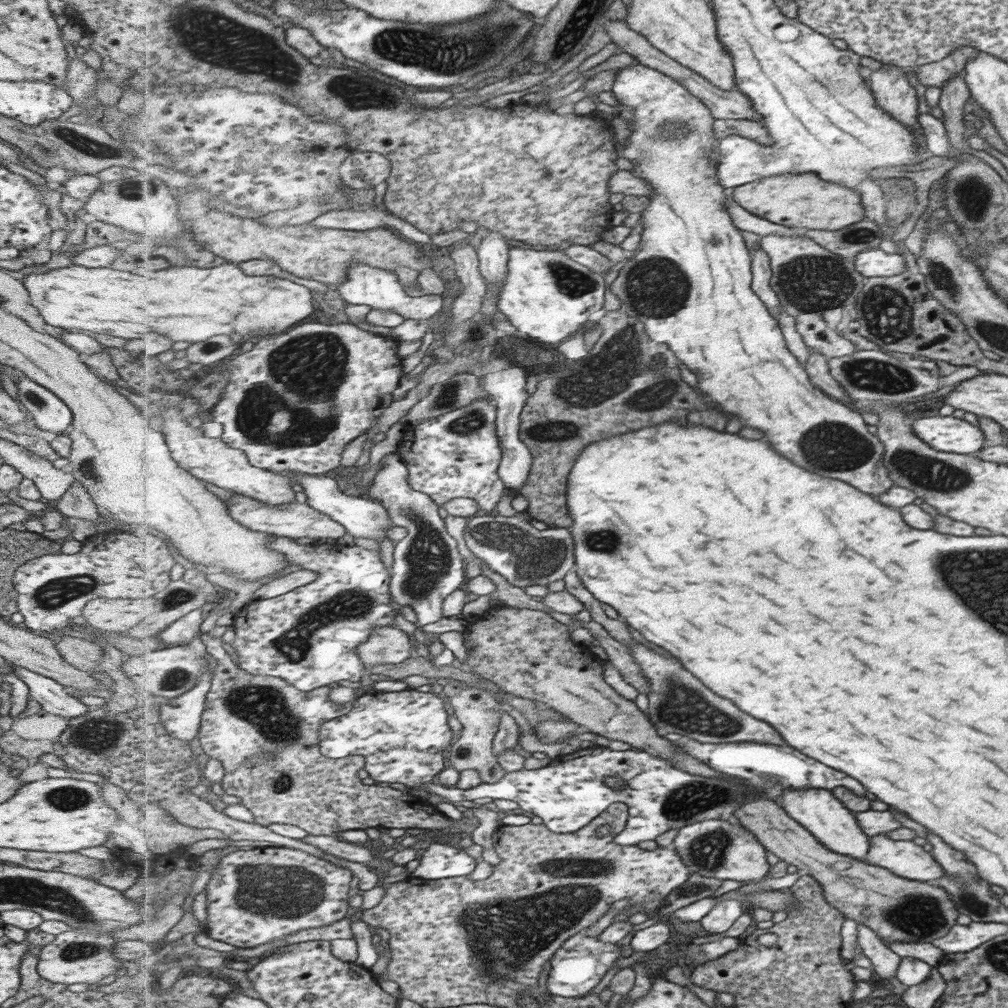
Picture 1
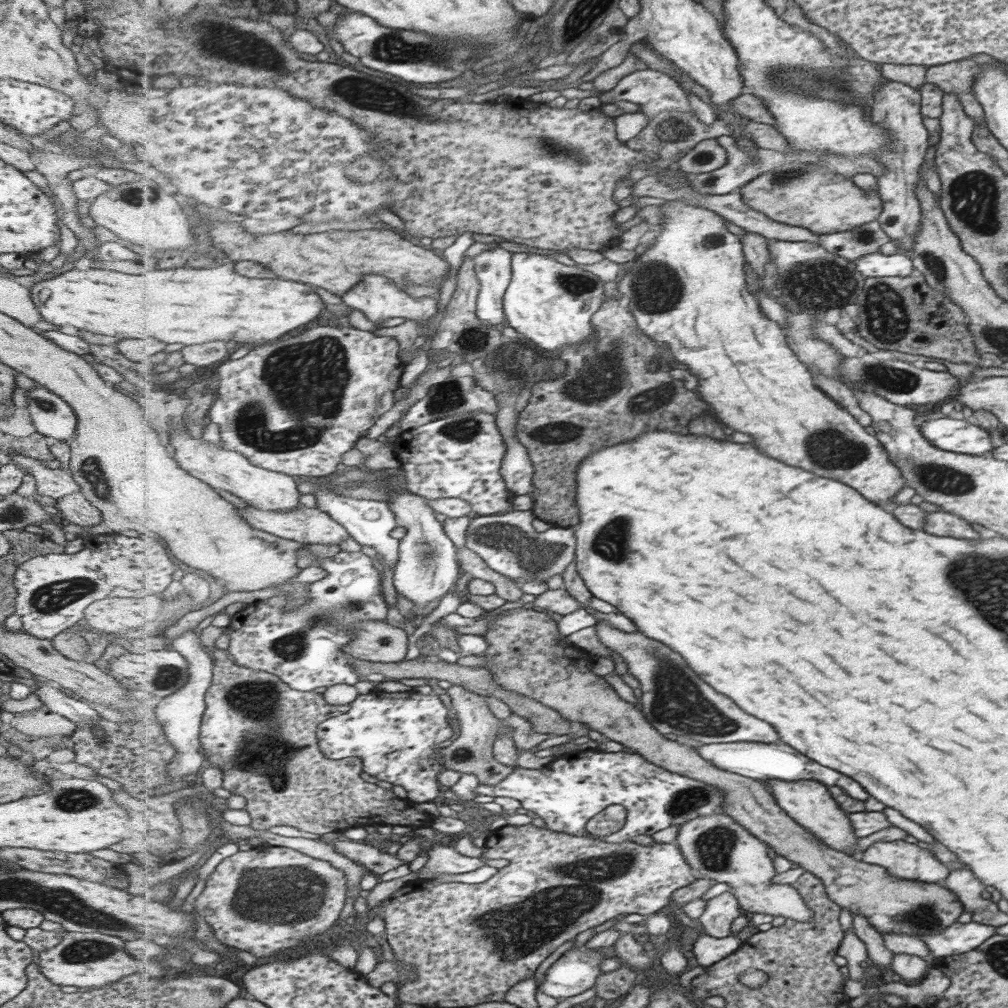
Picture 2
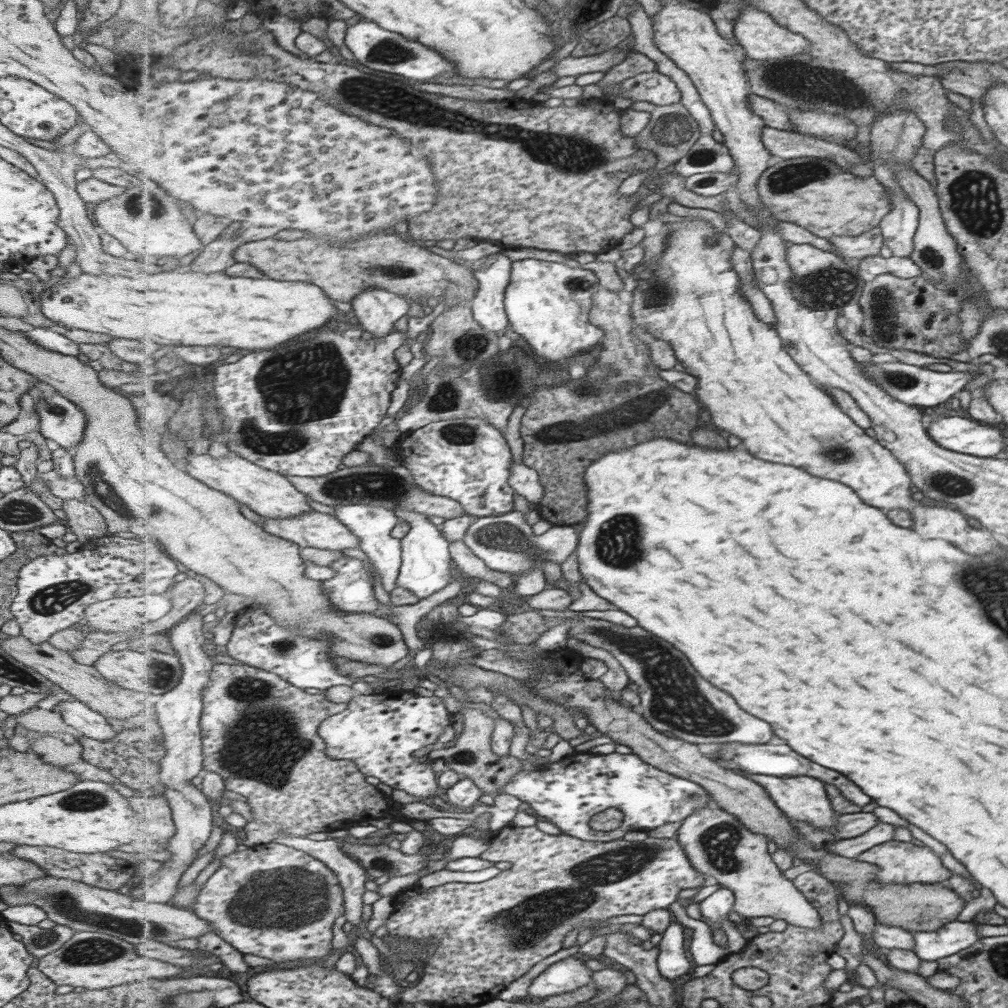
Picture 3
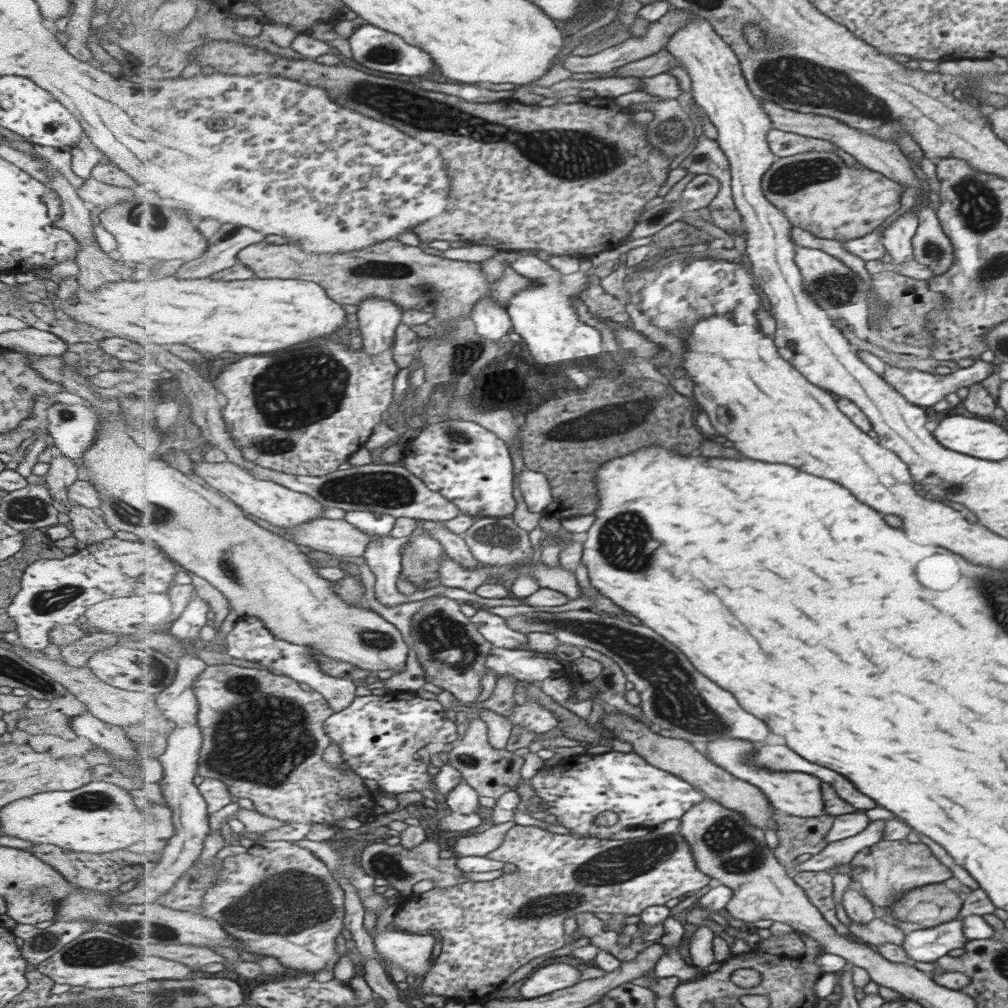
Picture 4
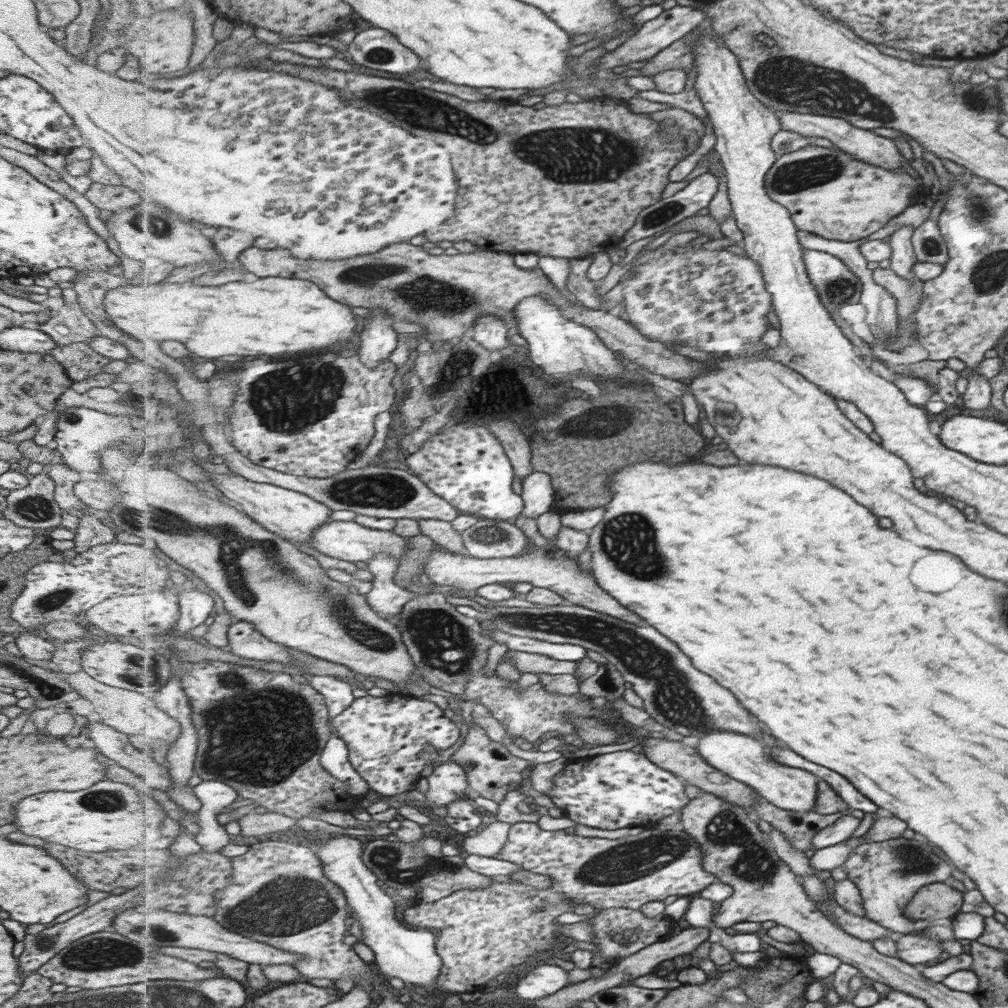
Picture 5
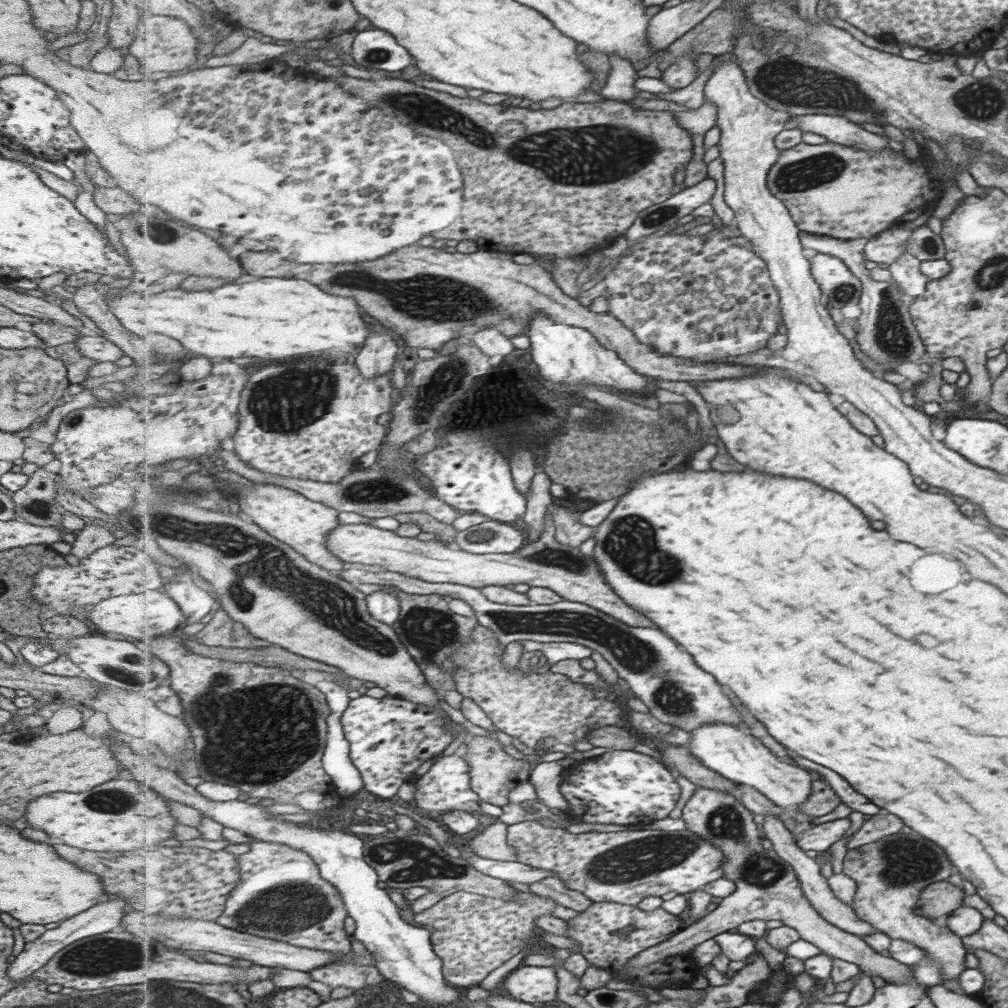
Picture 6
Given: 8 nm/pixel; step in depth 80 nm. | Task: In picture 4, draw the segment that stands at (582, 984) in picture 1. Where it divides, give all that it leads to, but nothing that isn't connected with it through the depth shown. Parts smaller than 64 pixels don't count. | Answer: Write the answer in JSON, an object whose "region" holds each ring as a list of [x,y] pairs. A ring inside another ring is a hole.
{"region":[[[551,963],[534,970],[520,988],[520,998],[531,999],[573,987],[581,982],[581,970],[566,963]]]}

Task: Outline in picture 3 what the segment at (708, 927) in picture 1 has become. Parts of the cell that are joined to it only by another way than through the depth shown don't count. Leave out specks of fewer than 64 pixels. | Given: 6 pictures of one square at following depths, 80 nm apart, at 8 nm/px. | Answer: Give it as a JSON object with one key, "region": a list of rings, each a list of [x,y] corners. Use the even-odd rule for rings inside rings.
{"region":[[[721,887],[700,903],[704,922],[709,925],[715,942],[721,946],[726,945],[727,939],[727,934],[723,930],[723,922],[734,911],[735,901],[735,893],[728,888]]]}

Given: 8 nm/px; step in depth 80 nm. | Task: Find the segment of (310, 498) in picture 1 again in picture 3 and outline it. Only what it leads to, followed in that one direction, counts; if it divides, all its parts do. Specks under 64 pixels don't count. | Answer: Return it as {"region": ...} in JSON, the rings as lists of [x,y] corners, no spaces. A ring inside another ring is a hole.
{"region":[[[337,504],[334,508],[335,517],[345,527],[348,527],[352,534],[361,539],[360,549],[377,568],[377,572],[381,576],[381,586],[391,595],[398,588],[397,580],[402,567],[402,540],[391,536],[391,530],[397,527],[398,517],[383,506],[367,506],[367,504],[343,504],[343,506],[339,506]]]}

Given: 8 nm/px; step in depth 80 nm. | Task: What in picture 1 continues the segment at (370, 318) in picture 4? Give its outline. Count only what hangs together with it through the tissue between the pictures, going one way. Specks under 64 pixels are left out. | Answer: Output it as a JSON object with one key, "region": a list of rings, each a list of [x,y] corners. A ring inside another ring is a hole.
{"region":[[[353,263],[348,268],[346,281],[339,286],[341,296],[349,304],[365,304],[371,310],[383,310],[395,313],[405,320],[429,320],[435,317],[443,308],[443,296],[427,295],[418,300],[408,296],[406,288],[399,282],[399,276],[393,271],[380,269],[365,263]]]}

